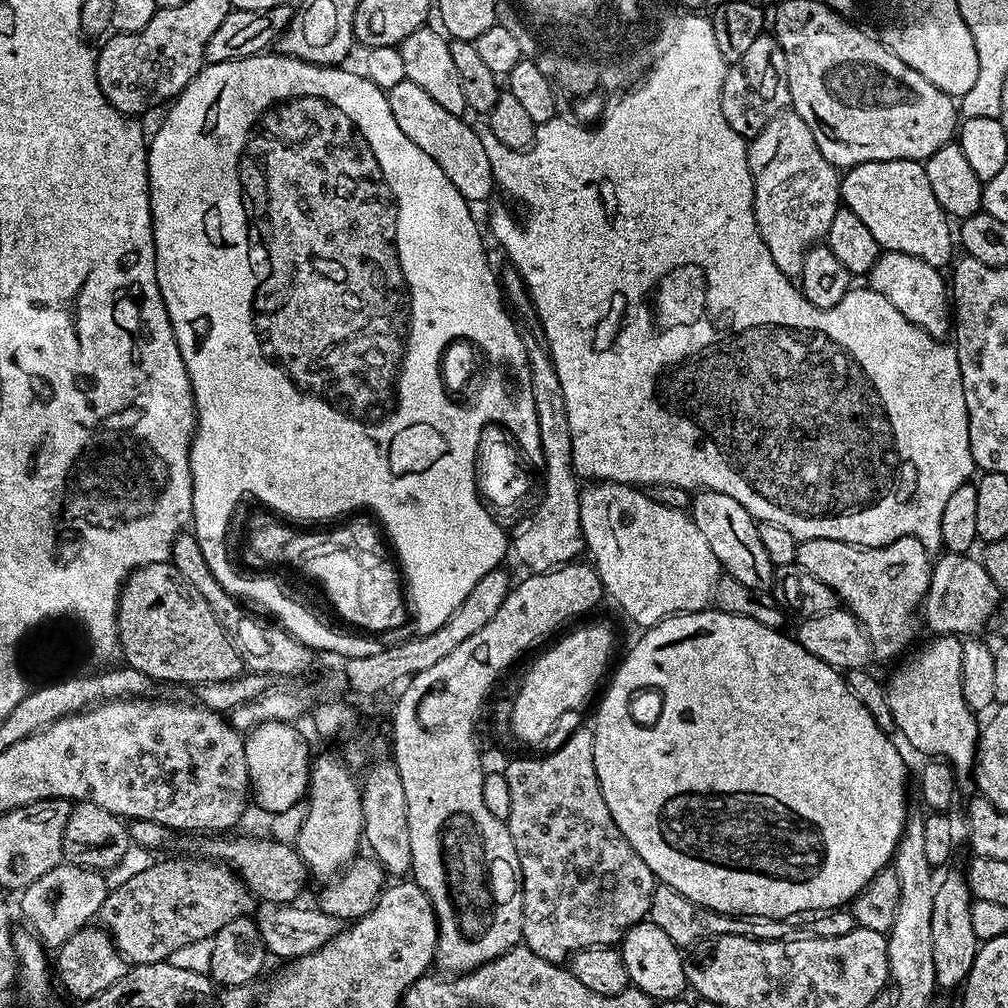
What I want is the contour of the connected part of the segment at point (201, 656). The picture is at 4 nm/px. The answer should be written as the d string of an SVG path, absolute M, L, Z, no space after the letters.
M171 562L144 564L128 575L120 589L116 625L123 663L142 670L153 682L169 680L172 684L199 686L233 680L245 671L241 652L214 618L206 598L182 578Z

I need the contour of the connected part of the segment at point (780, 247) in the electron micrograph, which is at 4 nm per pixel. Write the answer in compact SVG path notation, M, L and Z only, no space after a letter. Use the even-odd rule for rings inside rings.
M791 110L779 112L757 136L751 137L748 144L748 169L752 175L752 209L754 210L758 234L762 238L762 242L766 242L766 250L770 250L770 258L774 258L774 266L778 266L778 270L782 270L782 274L786 274L789 278L798 278L802 274L804 255L809 248L827 237L830 230L830 222L834 222L834 214L841 207L841 173L836 165L831 164L826 158L822 158L822 154L818 150L818 142L814 142L814 134L810 134L810 126L806 126L806 122L802 122L802 118L798 118L798 114Z

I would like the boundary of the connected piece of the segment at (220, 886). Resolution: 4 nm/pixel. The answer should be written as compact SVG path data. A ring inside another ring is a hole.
M157 859L148 870L143 870L142 874L134 874L122 886L109 891L100 907L98 920L129 965L153 964L159 960L167 960L168 956L181 949L182 946L199 940L210 941L215 933L228 922L251 917L257 911L256 897L249 892L248 887L244 885L244 879L233 868L215 860L199 859Z

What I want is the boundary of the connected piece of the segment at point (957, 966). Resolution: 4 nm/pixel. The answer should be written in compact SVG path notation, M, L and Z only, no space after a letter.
M963 871L952 872L937 883L934 914L930 914L930 934L934 942L934 974L941 989L963 985L970 974L970 966L974 966L978 941L970 922L972 901L968 878Z

